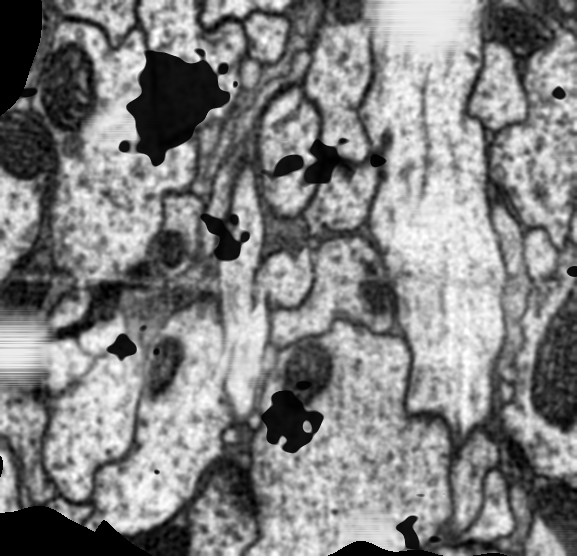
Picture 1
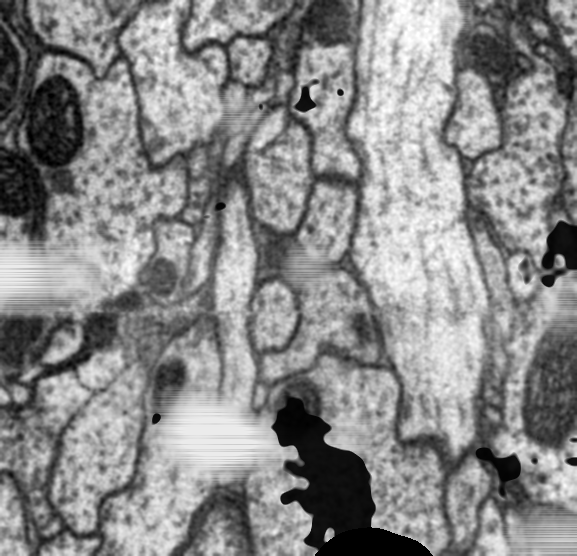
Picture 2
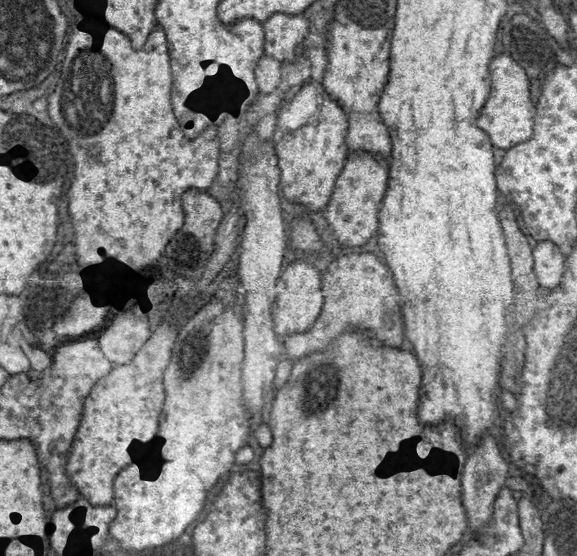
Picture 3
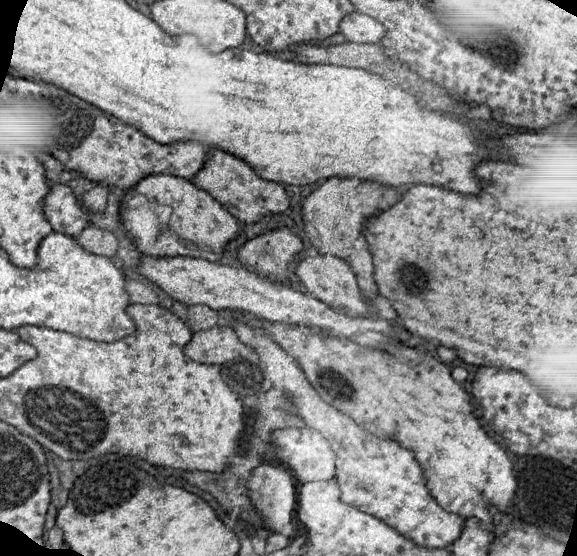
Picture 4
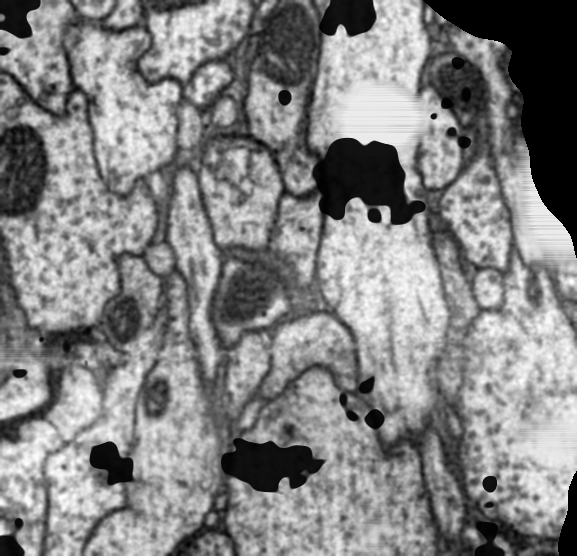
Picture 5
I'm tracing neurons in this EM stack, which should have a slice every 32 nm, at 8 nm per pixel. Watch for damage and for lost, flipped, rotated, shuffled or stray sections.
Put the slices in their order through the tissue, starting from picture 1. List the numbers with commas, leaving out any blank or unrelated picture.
1, 2, 3, 4, 5

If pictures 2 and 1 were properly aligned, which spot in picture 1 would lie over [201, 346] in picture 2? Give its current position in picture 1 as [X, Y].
[203, 319]

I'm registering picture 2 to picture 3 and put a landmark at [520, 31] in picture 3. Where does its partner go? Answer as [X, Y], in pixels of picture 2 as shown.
[483, 41]

